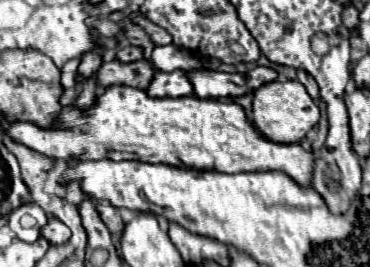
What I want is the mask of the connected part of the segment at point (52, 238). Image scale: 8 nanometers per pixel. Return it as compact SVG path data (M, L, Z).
M50 218L48 224L42 228L42 236L50 244L66 244L70 240L70 228L56 218Z

